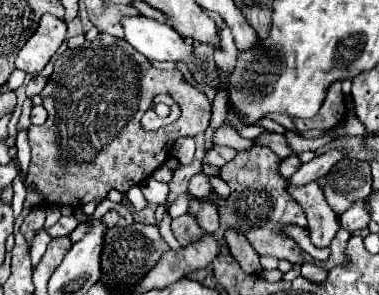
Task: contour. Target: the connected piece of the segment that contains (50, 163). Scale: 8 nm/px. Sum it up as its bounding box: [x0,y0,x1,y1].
[25,34,211,208]

